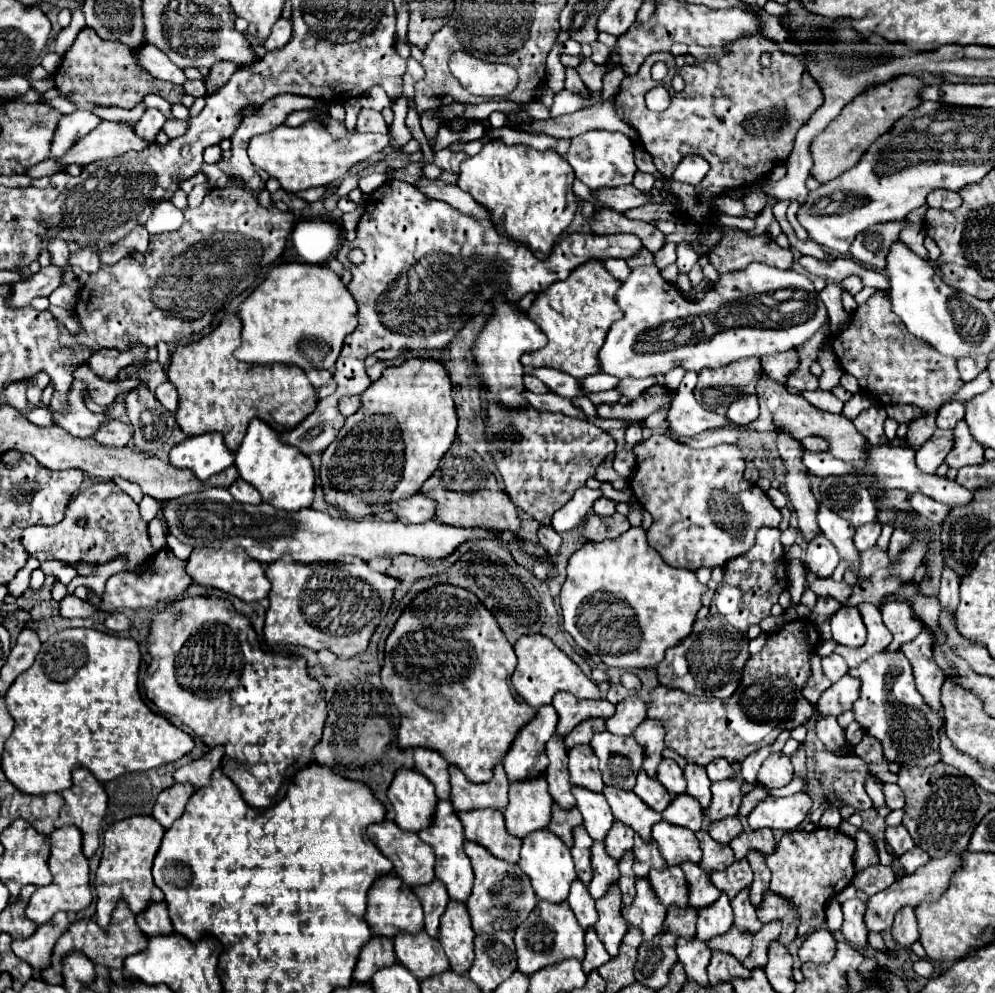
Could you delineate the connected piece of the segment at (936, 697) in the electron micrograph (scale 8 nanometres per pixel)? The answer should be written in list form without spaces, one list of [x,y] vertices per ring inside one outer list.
[[[924,628],[918,638],[902,644],[902,652],[912,664],[916,688],[922,694],[924,702],[928,702],[928,706],[932,706],[932,710],[942,716],[944,708],[940,702],[940,688],[944,684],[944,674],[932,660],[932,644],[934,640],[930,636],[930,630]]]

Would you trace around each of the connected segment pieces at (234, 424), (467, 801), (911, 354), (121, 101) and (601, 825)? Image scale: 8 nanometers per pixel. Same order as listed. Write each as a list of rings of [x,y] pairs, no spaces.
[[[228,314],[206,338],[178,346],[168,366],[168,380],[180,396],[176,410],[176,424],[180,430],[186,436],[220,432],[228,450],[240,446],[252,418],[264,420],[274,432],[288,432],[316,410],[316,392],[298,366],[256,366],[234,358],[234,350],[240,346],[240,332],[240,318]]]
[[[496,764],[496,770],[492,770],[494,776],[486,784],[474,784],[456,770],[456,766],[450,766],[450,784],[452,794],[450,802],[456,812],[468,812],[476,808],[496,808],[504,810],[508,804],[508,776],[504,774],[502,764]]]
[[[874,292],[852,314],[850,326],[832,342],[832,348],[840,360],[844,372],[858,378],[862,392],[876,396],[884,404],[912,404],[924,410],[924,414],[908,424],[906,446],[916,450],[936,430],[936,410],[952,400],[952,396],[964,386],[960,382],[956,360],[944,358],[938,350],[932,350],[926,342],[920,342],[914,334],[904,330],[904,322],[892,314],[890,296]]]
[[[84,28],[74,40],[72,48],[62,56],[62,64],[54,76],[56,88],[68,96],[78,108],[92,110],[92,106],[120,106],[134,108],[146,94],[160,94],[170,104],[182,102],[184,90],[178,84],[150,76],[132,56],[132,50],[120,42],[102,40],[92,28]]]
[[[572,786],[572,794],[576,798],[578,810],[582,812],[584,828],[588,830],[592,840],[604,840],[606,832],[614,822],[614,816],[610,812],[604,794],[592,790],[580,790],[580,786]]]

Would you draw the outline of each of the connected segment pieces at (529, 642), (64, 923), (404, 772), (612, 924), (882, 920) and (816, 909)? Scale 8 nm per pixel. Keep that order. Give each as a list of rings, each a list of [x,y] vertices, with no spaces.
[[[526,634],[518,638],[514,650],[518,656],[518,666],[512,674],[512,686],[532,708],[538,710],[540,706],[550,704],[552,696],[560,690],[570,692],[576,698],[600,698],[598,686],[590,678],[586,678],[584,672],[558,646],[554,646],[550,638],[542,634]]]
[[[58,912],[48,924],[38,926],[38,930],[26,938],[26,940],[14,940],[12,942],[12,950],[18,958],[22,958],[24,962],[28,962],[36,972],[44,970],[50,966],[50,958],[52,958],[52,948],[56,944],[56,940],[64,934],[64,930],[68,930],[72,922],[68,920],[66,912]]]
[[[400,768],[394,774],[388,788],[388,800],[396,812],[396,824],[410,832],[418,832],[430,824],[438,802],[434,786],[414,768]]]
[[[612,884],[608,888],[608,892],[596,900],[596,910],[598,910],[598,922],[594,926],[594,930],[598,932],[598,938],[602,940],[602,944],[606,946],[610,956],[618,954],[620,942],[628,930],[628,924],[624,922],[622,914],[622,896],[616,884]]]
[[[946,854],[944,858],[934,858],[928,864],[920,866],[920,870],[916,870],[914,874],[908,874],[906,878],[894,882],[888,890],[882,890],[880,894],[874,894],[868,900],[868,910],[864,916],[864,924],[868,928],[868,932],[884,932],[892,926],[894,922],[894,914],[902,908],[902,906],[918,906],[920,902],[928,900],[936,900],[944,888],[948,888],[950,876],[960,868],[960,854]]]
[[[816,828],[812,832],[792,830],[782,836],[776,850],[766,856],[772,872],[770,890],[792,900],[800,912],[798,934],[810,934],[824,924],[824,908],[830,898],[842,892],[854,878],[854,840],[840,830]]]

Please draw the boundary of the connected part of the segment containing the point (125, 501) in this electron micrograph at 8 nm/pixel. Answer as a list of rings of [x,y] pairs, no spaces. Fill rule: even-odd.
[[[100,482],[82,490],[66,508],[64,520],[54,526],[32,526],[20,534],[22,546],[40,562],[62,560],[66,564],[90,562],[104,564],[116,556],[128,558],[126,570],[140,572],[152,560],[156,550],[148,538],[148,524],[138,512],[138,504],[122,492],[114,482]],[[76,514],[86,520],[84,526],[76,524]]]

